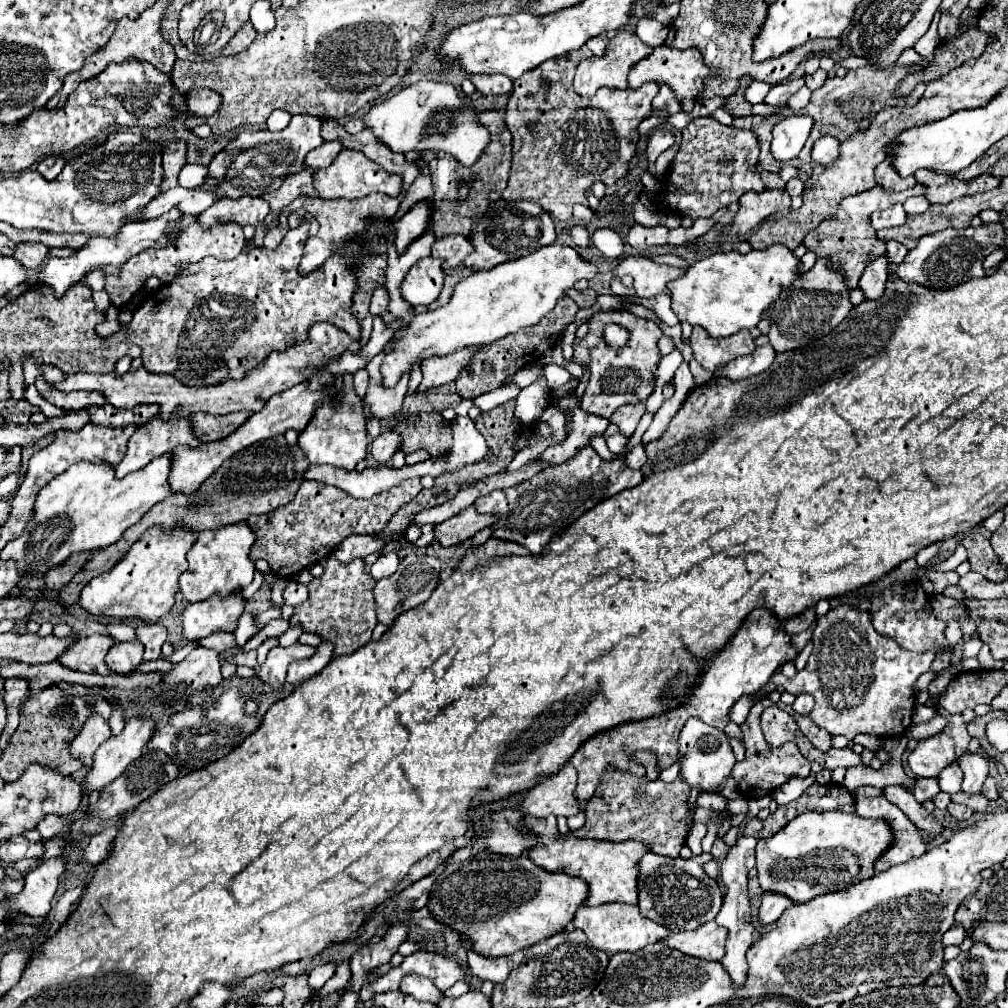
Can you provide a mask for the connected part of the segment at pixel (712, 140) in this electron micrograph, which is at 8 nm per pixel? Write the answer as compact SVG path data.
M713 117L691 119L681 131L681 149L675 155L663 187L655 193L653 203L663 211L699 219L713 217L719 209L737 203L747 191L763 191L765 185L757 173L760 147L751 131L725 127Z

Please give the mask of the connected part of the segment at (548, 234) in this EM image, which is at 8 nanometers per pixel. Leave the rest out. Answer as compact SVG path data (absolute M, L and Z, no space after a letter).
M493 201L481 221L471 231L471 241L475 245L475 253L463 261L463 265L473 269L491 269L499 263L519 259L527 253L533 253L535 249L541 249L545 245L551 245L555 241L555 225L551 215L535 201Z

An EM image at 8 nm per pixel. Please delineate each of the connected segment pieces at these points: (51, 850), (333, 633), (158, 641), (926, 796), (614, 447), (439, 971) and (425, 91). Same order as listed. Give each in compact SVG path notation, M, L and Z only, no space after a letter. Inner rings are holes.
M55 837L55 839L47 839L45 841L45 855L43 859L39 859L39 863L43 863L49 857L57 857L63 853L63 845L65 845L65 837Z
M333 555L323 561L323 575L315 577L309 583L309 599L295 609L291 617L291 625L301 623L305 631L319 633L325 641L335 643L335 657L349 655L361 645L371 641L371 631L375 629L377 615L375 615L375 601L373 601L373 587L375 579L369 571L365 571L365 559L353 559L351 563L341 563Z
M141 623L135 627L137 639L145 647L145 661L161 657L161 645L167 639L167 629L159 623Z
M915 777L915 787L913 787L913 795L919 803L931 801L937 793L939 793L939 785L937 779L923 779L923 777Z
M609 423L609 427L605 429L605 441L607 441L609 451L611 451L611 453L615 453L615 455L619 455L619 453L627 451L627 443L629 443L629 439L627 439L627 437L623 437L623 435L619 433L617 425L613 425L613 423Z
M435 953L433 957L435 959L431 959L429 973L435 977L435 985L441 991L449 989L457 981L465 981L465 969L455 959L449 959L449 957L439 955L439 953Z
M423 79L397 91L389 99L377 101L363 117L363 125L371 129L377 141L387 145L395 153L405 155L409 151L425 151L425 149L445 151L451 153L461 165L471 167L489 143L489 131L475 119L477 111L473 109L471 103L463 99L461 93L455 91L453 85ZM441 111L451 115L445 129L441 129L437 123L437 113Z

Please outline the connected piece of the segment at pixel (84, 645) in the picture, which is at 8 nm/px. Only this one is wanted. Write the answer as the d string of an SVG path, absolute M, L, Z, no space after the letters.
M93 633L89 637L79 639L65 655L59 657L59 663L63 667L85 671L85 673L99 673L99 675L114 675L105 667L105 655L115 645L115 639L103 633Z

